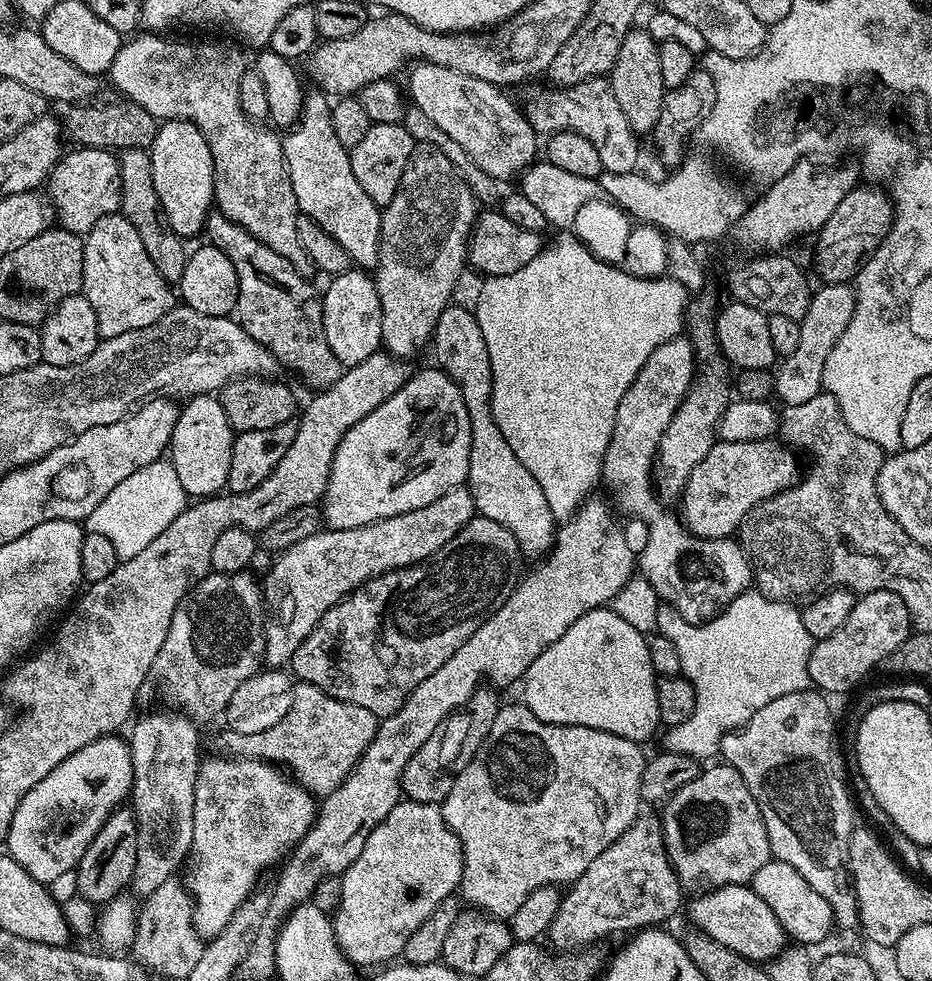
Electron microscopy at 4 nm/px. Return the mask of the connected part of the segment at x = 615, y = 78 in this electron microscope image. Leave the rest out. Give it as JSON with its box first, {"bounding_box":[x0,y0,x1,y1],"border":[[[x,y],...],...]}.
{"bounding_box":[610,27,664,134],"border":[[[633,27],[631,32],[622,38],[622,46],[618,49],[618,58],[610,73],[610,83],[614,90],[614,98],[618,98],[618,106],[622,106],[622,114],[626,114],[626,122],[638,134],[651,133],[658,122],[658,114],[662,110],[664,93],[662,69],[658,63],[660,45],[643,27]]]}

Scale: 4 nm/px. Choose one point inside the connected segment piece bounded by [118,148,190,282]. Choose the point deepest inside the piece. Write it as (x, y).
(139, 203)

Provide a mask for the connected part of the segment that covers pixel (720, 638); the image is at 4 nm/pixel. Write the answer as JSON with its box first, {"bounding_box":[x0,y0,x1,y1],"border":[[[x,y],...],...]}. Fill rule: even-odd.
{"bounding_box":[657,590,815,760],"border":[[[749,590],[741,592],[719,614],[702,624],[688,623],[668,603],[661,603],[657,614],[657,633],[673,643],[681,673],[694,686],[695,694],[694,713],[678,727],[669,728],[663,733],[662,746],[665,751],[686,754],[699,760],[715,757],[720,751],[725,732],[739,729],[774,699],[807,691],[811,687],[809,656],[815,640],[801,621],[801,611],[789,601],[770,600],[758,590]]]}

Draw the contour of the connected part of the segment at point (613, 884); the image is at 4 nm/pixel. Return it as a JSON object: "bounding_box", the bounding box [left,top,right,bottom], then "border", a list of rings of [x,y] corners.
{"bounding_box":[546,814,682,954],"border":[[[647,814],[637,816],[635,822],[625,830],[622,838],[618,838],[586,870],[570,885],[563,893],[558,906],[558,914],[554,914],[552,925],[548,927],[546,940],[553,944],[555,951],[560,954],[569,950],[584,950],[595,940],[608,936],[611,932],[635,933],[641,928],[667,925],[667,920],[680,908],[680,892],[682,885],[676,877],[675,870],[668,857],[668,851],[664,845],[664,834],[662,824]]]}

